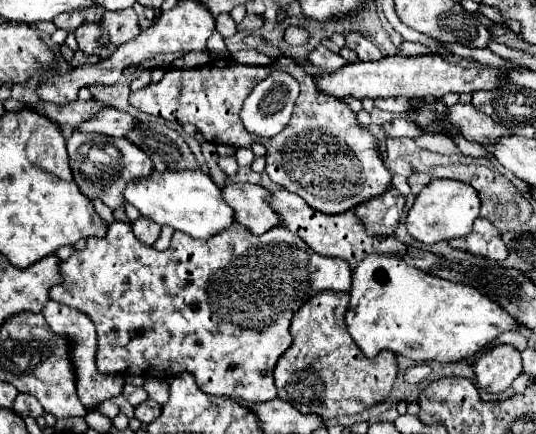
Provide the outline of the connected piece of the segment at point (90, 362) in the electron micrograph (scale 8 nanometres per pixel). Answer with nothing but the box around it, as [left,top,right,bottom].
[43,301,123,407]

